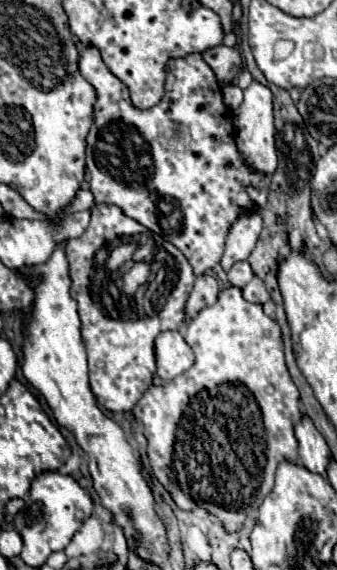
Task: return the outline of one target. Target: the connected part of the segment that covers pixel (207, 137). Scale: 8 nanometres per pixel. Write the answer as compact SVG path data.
M89 46L83 50L79 70L97 92L97 102L93 106L95 124L87 136L89 190L93 192L95 204L119 206L125 216L175 244L191 262L195 276L205 274L221 260L225 236L233 220L253 206L265 206L270 183L269 176L251 172L241 160L233 138L233 114L231 110L227 112L227 106L223 104L221 88L213 70L201 54L169 60L165 96L149 110L139 110L129 104L125 84L111 74L97 48Z

